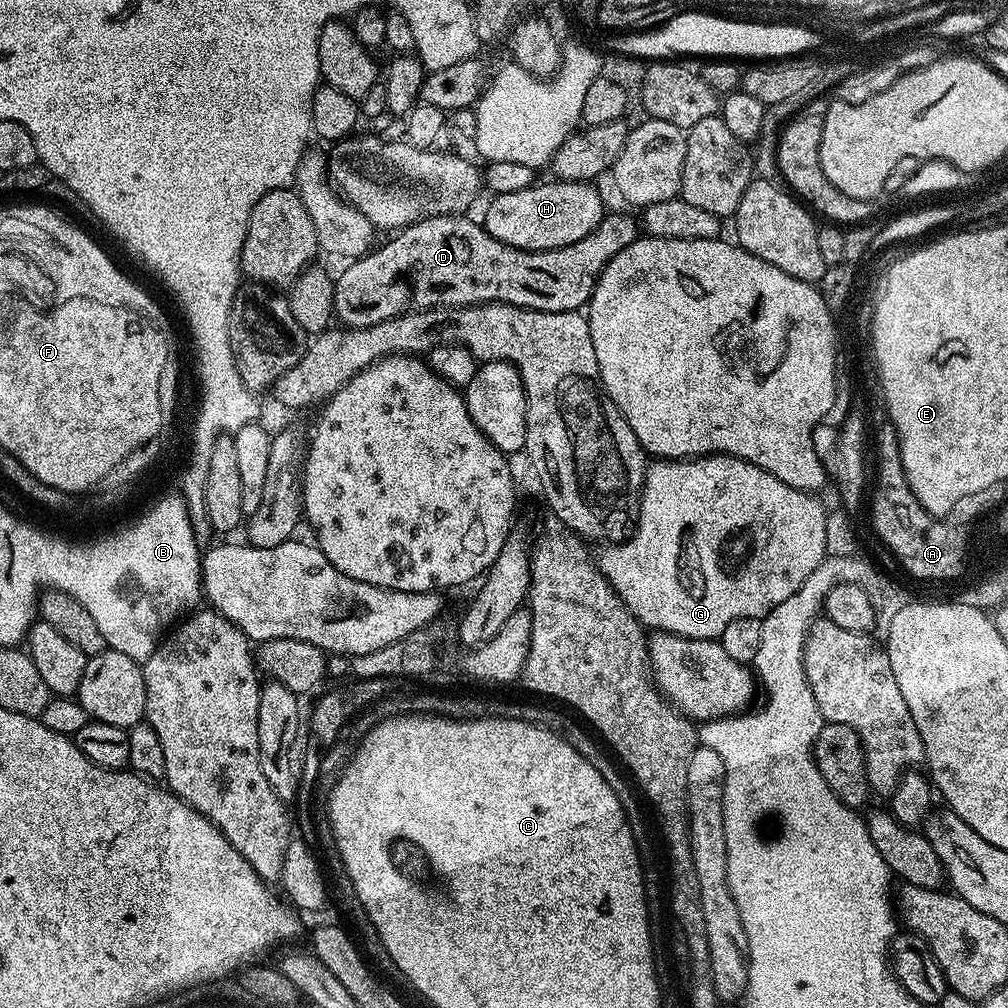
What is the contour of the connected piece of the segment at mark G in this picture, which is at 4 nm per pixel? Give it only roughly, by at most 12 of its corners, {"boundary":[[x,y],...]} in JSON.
{"boundary":[[737,456],[653,459],[598,556],[645,629],[719,640],[826,558],[828,512]]}

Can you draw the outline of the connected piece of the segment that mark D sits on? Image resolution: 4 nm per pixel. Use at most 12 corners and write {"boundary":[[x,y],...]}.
{"boundary":[[609,211],[527,252],[471,215],[431,216],[335,277],[335,319],[587,305],[639,240]]}

